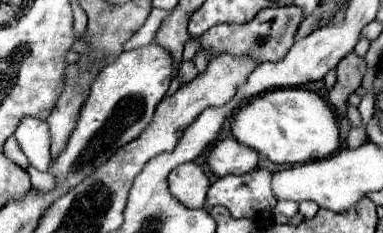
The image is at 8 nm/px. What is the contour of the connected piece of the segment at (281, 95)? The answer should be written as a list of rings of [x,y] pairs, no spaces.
[[[280,88],[254,96],[248,104],[234,112],[230,132],[248,148],[266,156],[276,164],[302,164],[316,158],[326,158],[340,144],[338,122],[328,104],[310,90]]]

